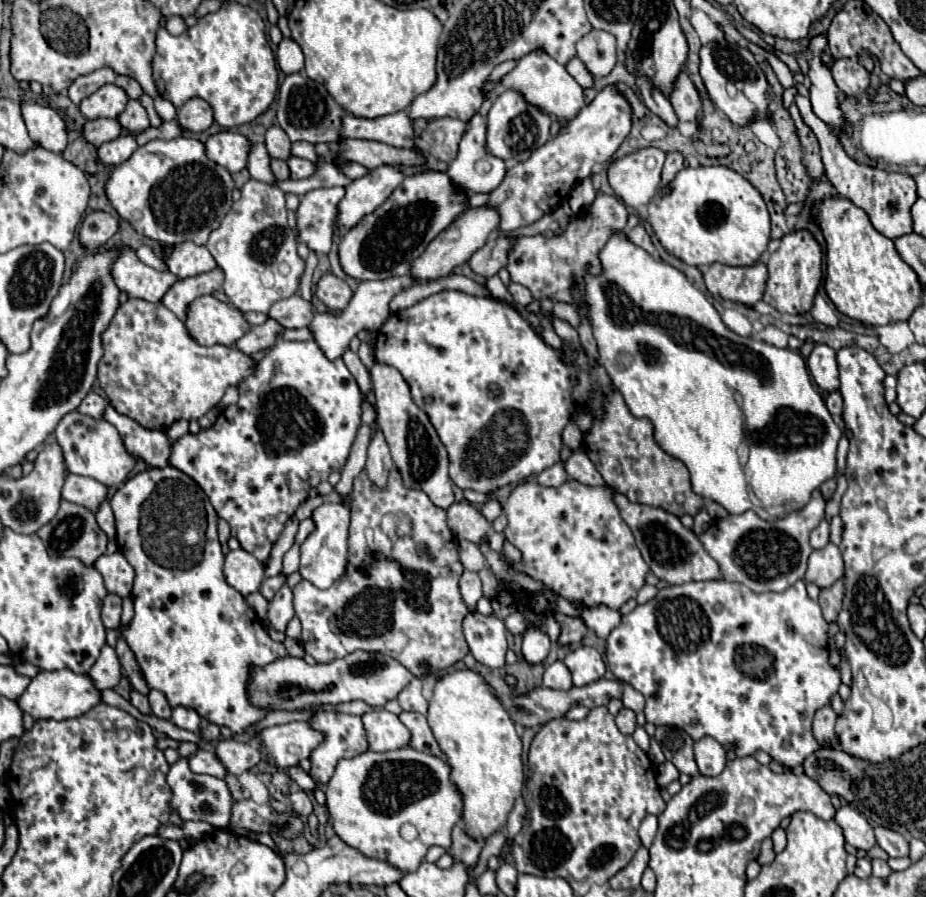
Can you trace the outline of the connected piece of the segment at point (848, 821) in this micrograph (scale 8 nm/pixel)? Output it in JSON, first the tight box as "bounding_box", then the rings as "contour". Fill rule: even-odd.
{"bounding_box":[835,806,877,850],"contour":[[[843,806],[837,810],[835,822],[841,826],[845,842],[849,842],[853,848],[859,850],[869,850],[877,840],[873,836],[873,828],[869,822],[851,806]]]}

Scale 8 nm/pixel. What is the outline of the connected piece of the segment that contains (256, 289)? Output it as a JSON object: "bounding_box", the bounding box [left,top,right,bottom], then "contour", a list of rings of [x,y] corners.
{"bounding_box":[205,178,305,314],"contour":[[[253,178],[241,188],[241,198],[237,202],[233,202],[231,212],[221,220],[219,228],[211,232],[205,246],[209,248],[211,256],[215,258],[215,262],[225,272],[223,292],[243,312],[263,312],[263,314],[267,314],[269,308],[277,300],[289,298],[297,292],[299,280],[305,272],[305,262],[297,254],[297,236],[287,224],[285,192],[281,192],[277,186],[259,182],[259,180],[253,180]]]}

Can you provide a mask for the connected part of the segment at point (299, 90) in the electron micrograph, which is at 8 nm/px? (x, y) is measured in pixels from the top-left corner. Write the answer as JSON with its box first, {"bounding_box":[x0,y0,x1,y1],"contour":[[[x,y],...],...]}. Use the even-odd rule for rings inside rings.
{"bounding_box":[277,72,345,144],"contour":[[[303,72],[289,74],[283,84],[279,86],[279,100],[277,100],[277,120],[279,126],[287,132],[291,142],[307,140],[311,144],[331,142],[339,138],[341,132],[341,116],[345,110],[327,94],[325,86],[311,80]]]}

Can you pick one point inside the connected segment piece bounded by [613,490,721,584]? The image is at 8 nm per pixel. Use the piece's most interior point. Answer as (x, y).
(673, 553)

